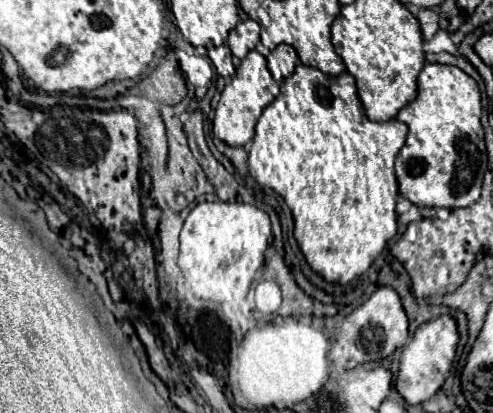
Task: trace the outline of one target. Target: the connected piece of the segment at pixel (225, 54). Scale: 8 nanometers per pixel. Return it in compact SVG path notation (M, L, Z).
M220 45L220 47L212 47L208 51L208 57L212 59L218 75L222 77L232 77L234 75L234 65L232 65L232 53L228 49L228 45Z

